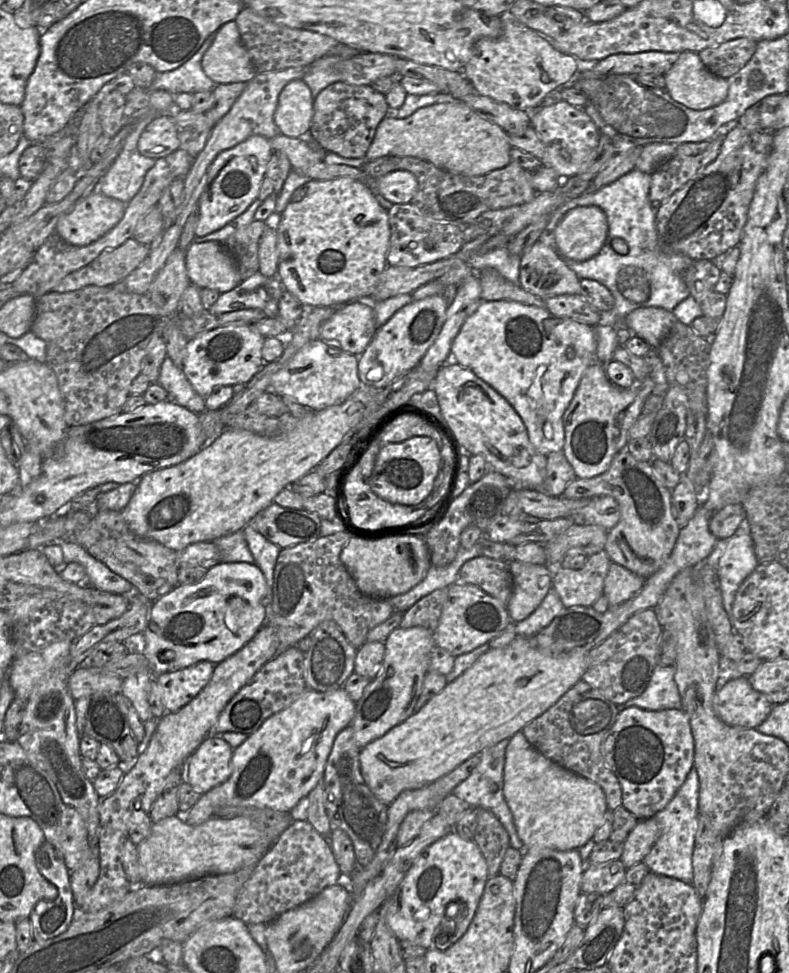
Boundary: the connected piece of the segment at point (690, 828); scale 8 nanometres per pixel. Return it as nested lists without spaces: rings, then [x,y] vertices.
[[[692,767],[685,781],[664,809],[655,814],[660,834],[643,863],[651,872],[671,877],[692,884],[692,856],[695,845],[695,835],[698,828],[699,814],[699,777],[695,767]]]

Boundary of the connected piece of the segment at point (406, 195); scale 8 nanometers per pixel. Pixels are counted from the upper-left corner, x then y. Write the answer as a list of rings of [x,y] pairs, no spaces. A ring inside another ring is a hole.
[[[393,171],[374,180],[374,188],[393,204],[411,203],[418,190],[416,176],[410,171]]]

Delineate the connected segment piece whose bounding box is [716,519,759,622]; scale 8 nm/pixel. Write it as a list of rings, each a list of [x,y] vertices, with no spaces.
[[[744,519],[734,535],[727,541],[718,541],[717,574],[722,603],[728,618],[732,619],[732,605],[741,583],[756,569],[758,561],[754,553],[749,522]]]

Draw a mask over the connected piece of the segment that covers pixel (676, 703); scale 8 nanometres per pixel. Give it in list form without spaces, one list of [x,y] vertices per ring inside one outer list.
[[[656,665],[646,689],[637,697],[617,705],[618,711],[628,707],[645,710],[682,709],[678,687],[674,681],[676,668]]]

